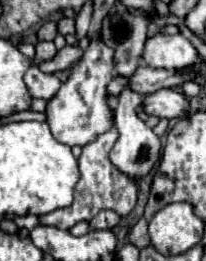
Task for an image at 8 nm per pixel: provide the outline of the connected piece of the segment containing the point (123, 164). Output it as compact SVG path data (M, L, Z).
M125 86L123 92L119 94L119 106L115 110L115 126L119 130L119 140L115 142L115 146L113 146L111 154L109 154L111 162L119 170L123 170L127 176L137 178L137 180L157 166L157 162L159 162L159 148L161 148L161 140L155 136L155 132L151 128L147 128L145 122L139 120L137 114L135 114L135 110L141 104L141 100L143 100L143 96L137 94L135 90L131 90L129 86Z

